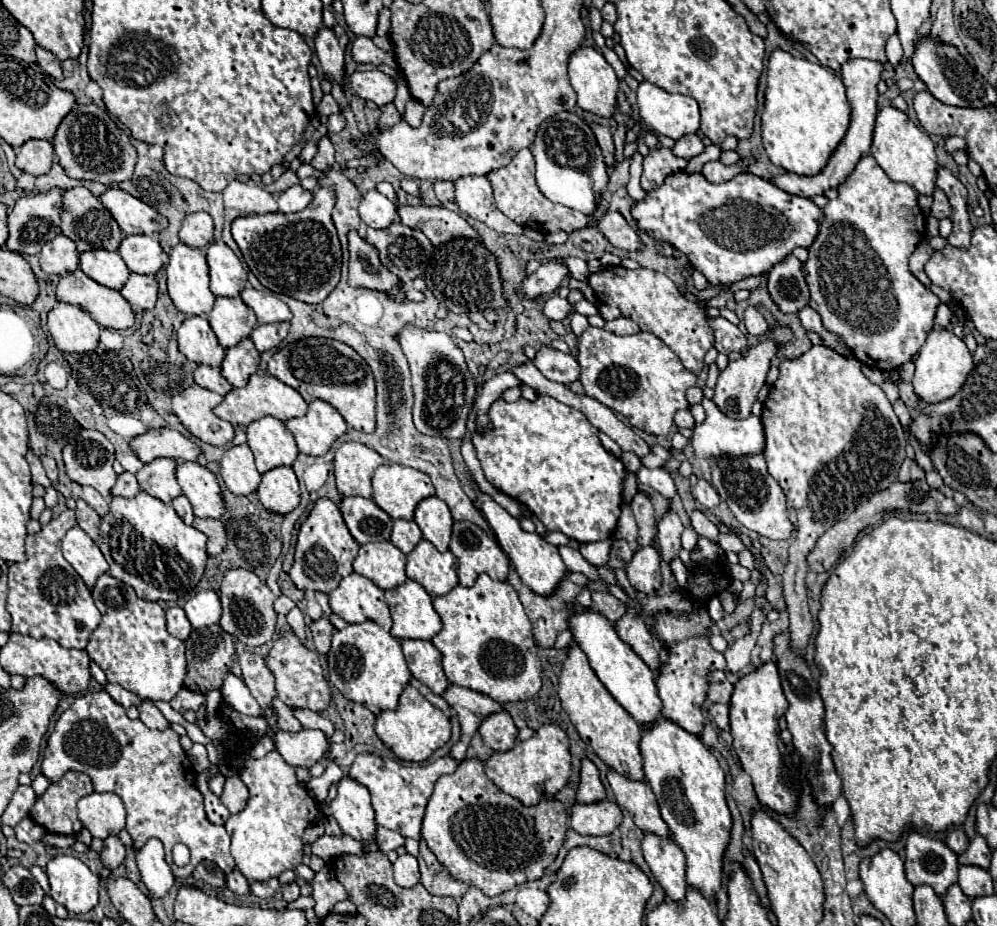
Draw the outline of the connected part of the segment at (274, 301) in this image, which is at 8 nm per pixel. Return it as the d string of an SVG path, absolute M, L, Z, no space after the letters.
M247 287L247 289L241 291L241 299L249 309L253 309L253 313L257 315L259 323L291 321L289 307L283 301L279 301L275 295L271 295L271 293Z

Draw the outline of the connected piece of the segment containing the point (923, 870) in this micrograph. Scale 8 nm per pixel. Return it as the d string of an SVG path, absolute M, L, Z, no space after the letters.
M909 833L905 875L913 887L927 883L935 895L943 897L957 883L957 855L939 839Z

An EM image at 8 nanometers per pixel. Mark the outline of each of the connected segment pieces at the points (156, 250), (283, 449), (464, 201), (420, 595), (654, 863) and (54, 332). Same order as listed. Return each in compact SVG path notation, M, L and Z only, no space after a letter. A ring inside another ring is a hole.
M129 235L119 245L119 255L133 273L155 275L165 259L165 253L155 237Z
M267 415L247 425L247 445L255 455L259 473L281 465L293 465L297 459L295 437L287 431L285 423Z
M469 175L455 181L455 203L463 213L469 217L485 223L487 227L495 229L497 233L513 233L521 235L523 227L505 217L493 199L491 183L485 175Z
M407 579L399 587L387 589L385 591L385 603L387 603L387 607L391 611L391 619L393 619L391 635L397 639L433 639L443 627L437 611L433 609L429 593L417 581Z
M653 833L643 835L643 857L663 887L669 901L683 901L687 891L685 855L673 839L661 839Z
M57 303L47 315L47 327L55 347L65 353L87 353L99 343L101 327L77 305Z

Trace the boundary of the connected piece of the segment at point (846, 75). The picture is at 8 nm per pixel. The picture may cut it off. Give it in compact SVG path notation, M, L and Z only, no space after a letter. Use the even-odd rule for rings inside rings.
M851 59L843 65L841 79L847 87L847 99L849 99L851 109L853 109L851 125L849 125L849 131L847 131L845 139L839 143L839 147L835 149L835 153L829 159L827 167L819 175L805 177L805 175L795 175L795 173L781 173L781 175L773 177L771 183L775 183L779 189L783 189L791 195L815 197L815 195L823 195L829 189L839 187L847 179L847 175L855 169L857 161L863 155L867 155L869 149L871 149L873 125L875 125L875 115L877 115L877 83L881 81L881 71L883 71L883 65L879 61L871 61L871 59Z

